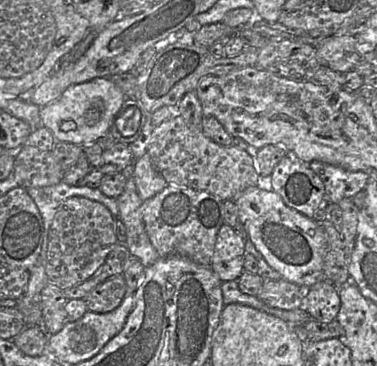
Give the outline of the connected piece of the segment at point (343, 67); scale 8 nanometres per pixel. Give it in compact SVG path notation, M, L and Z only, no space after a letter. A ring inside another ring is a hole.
M353 35L333 36L315 48L321 66L343 74L353 70L361 59Z

